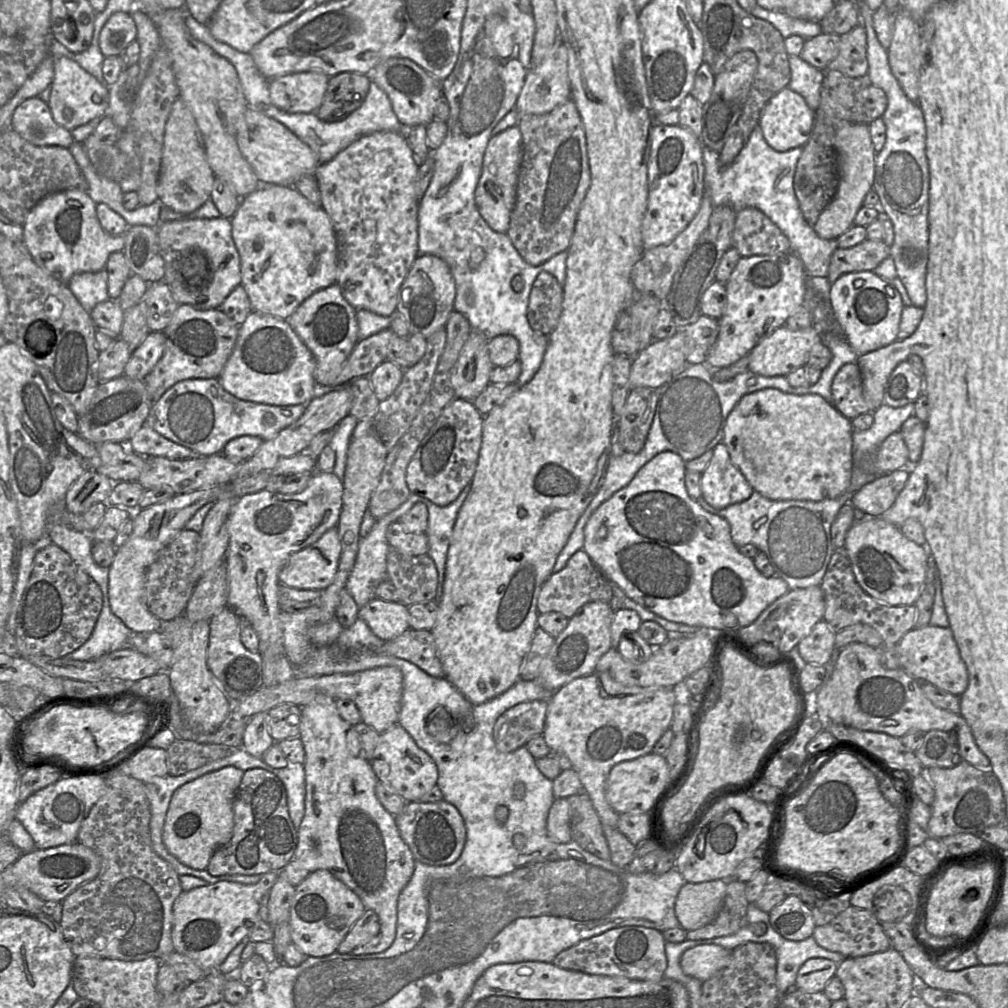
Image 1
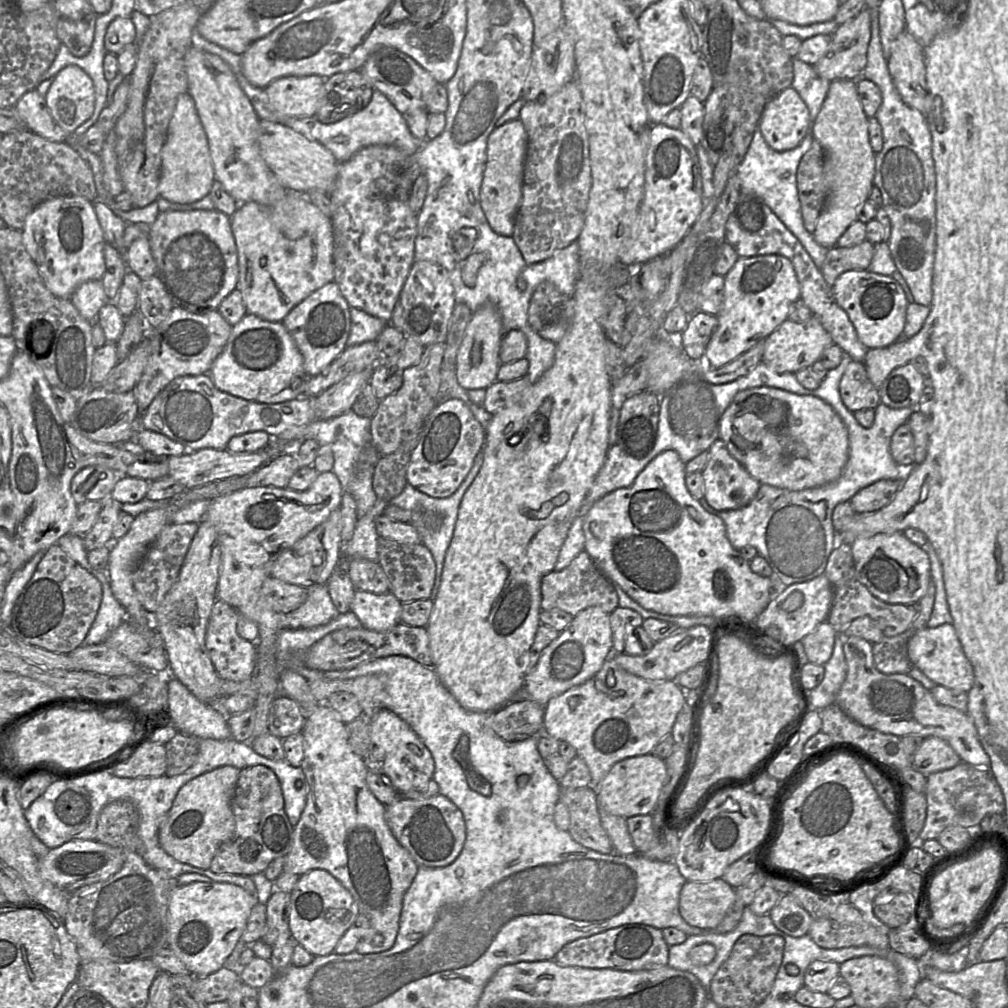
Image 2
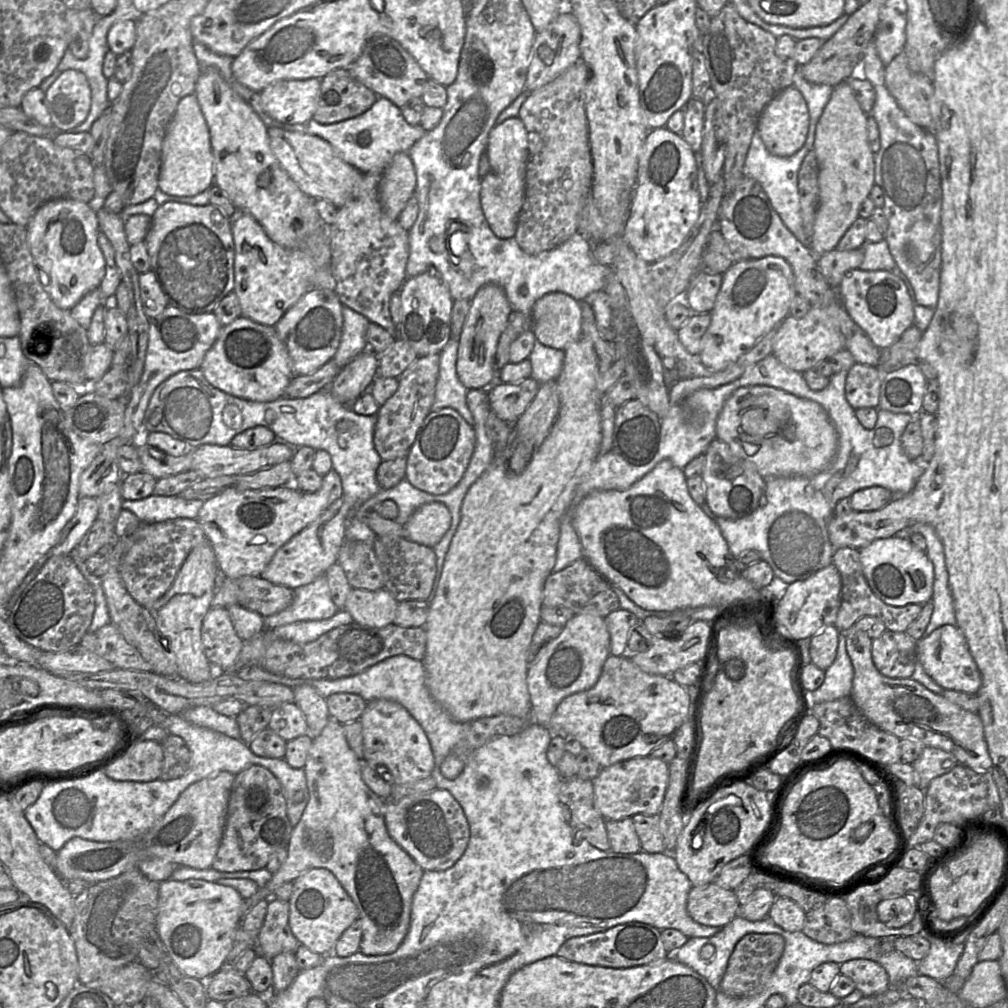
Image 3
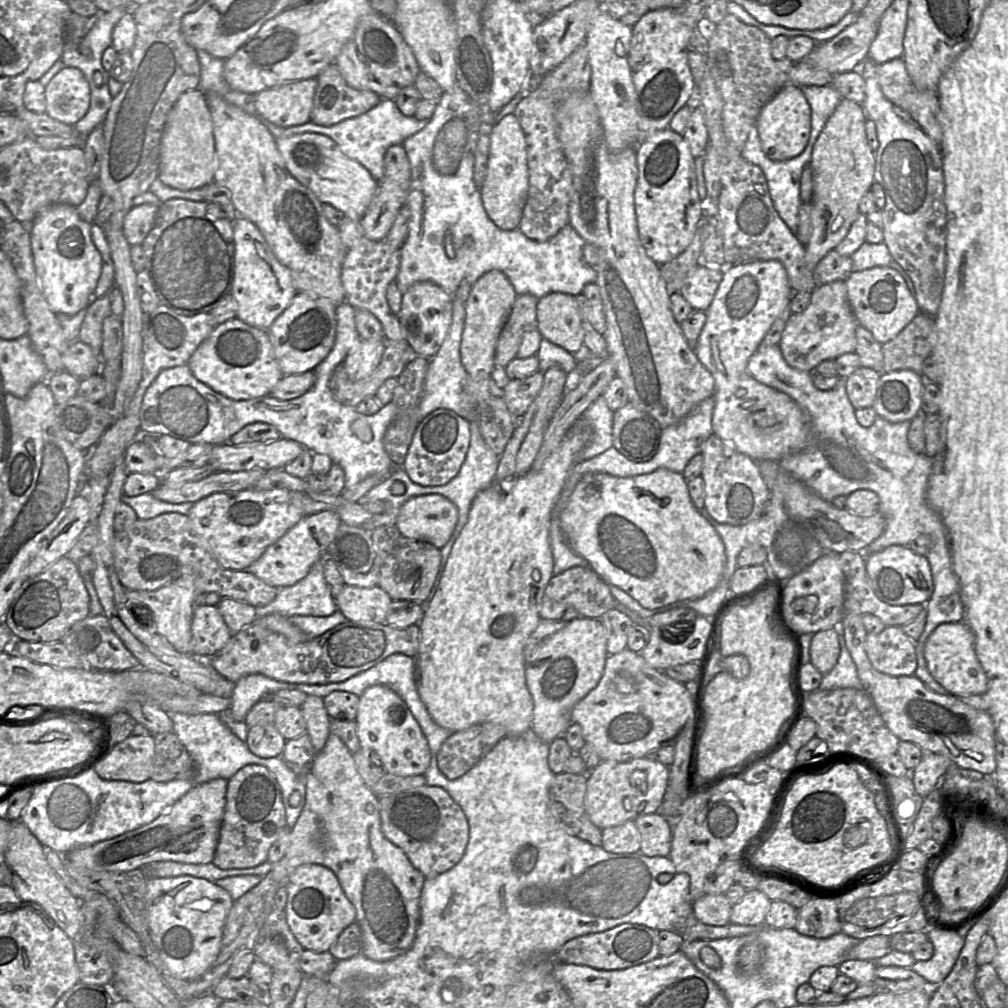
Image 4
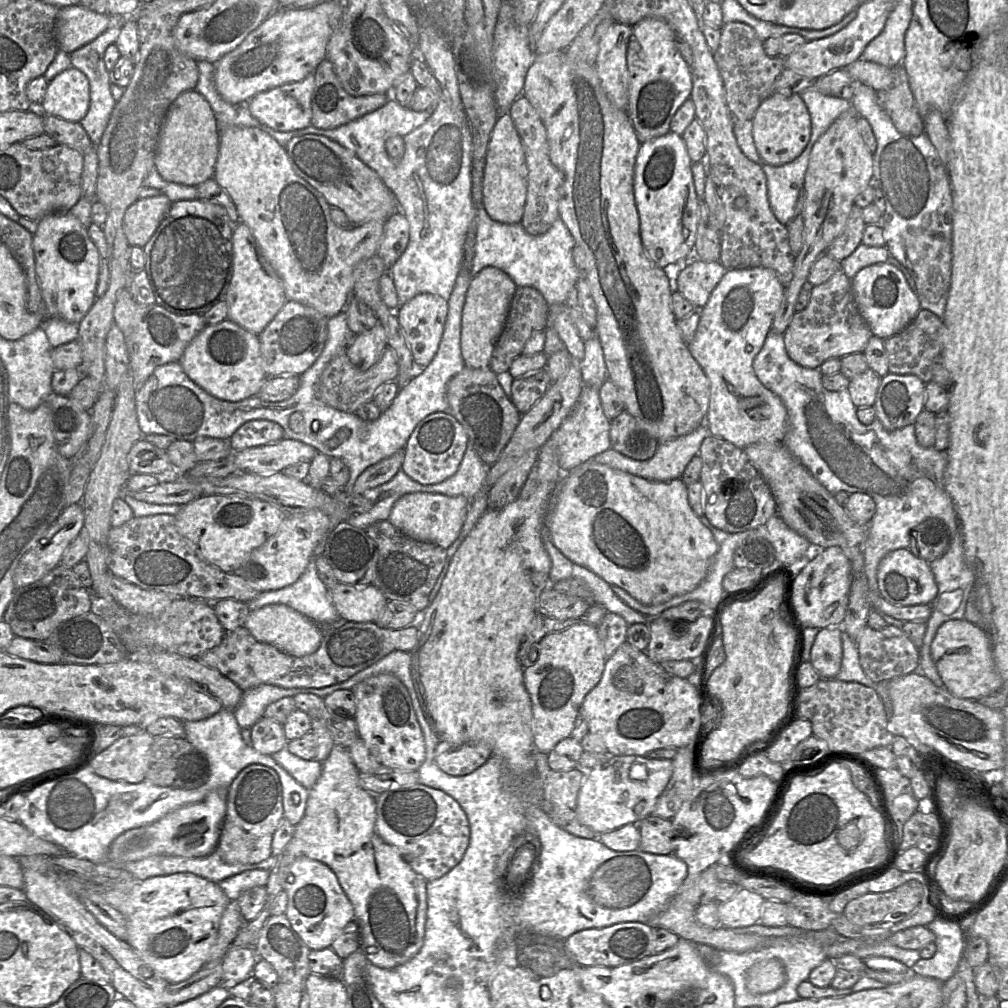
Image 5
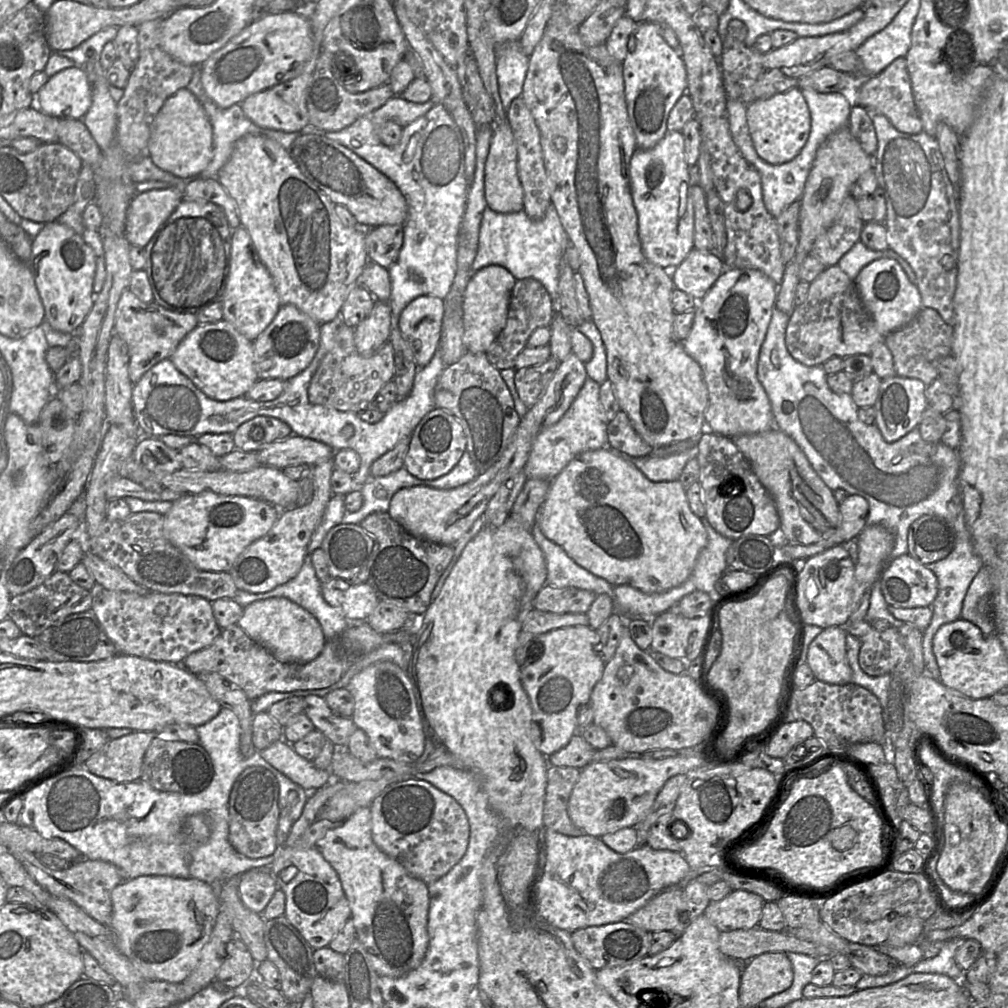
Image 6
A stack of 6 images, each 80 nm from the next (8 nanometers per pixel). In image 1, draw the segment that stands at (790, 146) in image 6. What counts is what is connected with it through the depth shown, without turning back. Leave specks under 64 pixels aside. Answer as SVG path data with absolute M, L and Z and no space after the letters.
M790 88L774 95L759 120L766 143L775 151L787 152L804 147L815 124L816 113L805 99Z

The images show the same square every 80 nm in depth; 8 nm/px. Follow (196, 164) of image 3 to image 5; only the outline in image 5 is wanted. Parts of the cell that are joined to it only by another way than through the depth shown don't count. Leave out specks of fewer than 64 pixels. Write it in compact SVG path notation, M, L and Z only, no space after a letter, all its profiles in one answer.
M195 89L180 94L170 105L163 122L155 155L155 168L169 182L197 187L214 177L219 135L214 112L207 100Z

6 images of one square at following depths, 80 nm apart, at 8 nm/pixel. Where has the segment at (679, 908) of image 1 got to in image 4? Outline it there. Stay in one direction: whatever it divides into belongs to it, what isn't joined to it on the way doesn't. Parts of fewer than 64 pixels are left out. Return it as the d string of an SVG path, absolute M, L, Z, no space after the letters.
M704 894L692 903L695 918L706 925L724 926L730 923L732 905L725 894Z

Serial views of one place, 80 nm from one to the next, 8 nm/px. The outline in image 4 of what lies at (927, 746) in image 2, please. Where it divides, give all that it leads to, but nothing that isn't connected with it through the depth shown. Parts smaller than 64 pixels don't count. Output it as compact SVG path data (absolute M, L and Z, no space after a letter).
M924 752L919 765L910 771L915 789L923 798L929 795L952 767L953 761L945 755Z

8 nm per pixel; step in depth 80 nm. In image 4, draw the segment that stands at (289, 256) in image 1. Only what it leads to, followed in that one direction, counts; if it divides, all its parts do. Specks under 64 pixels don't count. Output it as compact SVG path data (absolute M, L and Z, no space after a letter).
M237 217L233 222L233 236L235 270L231 295L238 305L237 318L249 326L268 330L290 305L298 291L289 269L277 260L253 222Z

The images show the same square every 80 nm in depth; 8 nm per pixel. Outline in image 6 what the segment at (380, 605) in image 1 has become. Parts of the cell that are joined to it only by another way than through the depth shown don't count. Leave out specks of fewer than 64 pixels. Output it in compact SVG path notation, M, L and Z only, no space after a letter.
M330 578L321 584L324 600L338 608L350 622L366 622L379 600L367 583Z

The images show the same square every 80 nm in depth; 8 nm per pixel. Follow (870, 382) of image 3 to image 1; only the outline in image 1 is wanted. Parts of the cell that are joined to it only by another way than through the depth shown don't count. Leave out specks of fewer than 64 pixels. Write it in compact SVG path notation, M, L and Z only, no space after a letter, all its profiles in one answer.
M856 362L839 369L832 381L831 395L834 407L850 420L876 410L864 398L862 375Z

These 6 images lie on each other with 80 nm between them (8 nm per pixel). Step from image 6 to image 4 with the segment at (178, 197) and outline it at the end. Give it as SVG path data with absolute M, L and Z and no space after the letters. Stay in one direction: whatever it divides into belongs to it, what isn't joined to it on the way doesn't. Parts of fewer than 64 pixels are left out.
M145 203L133 206L125 215L123 232L131 246L141 245L153 228L159 206Z

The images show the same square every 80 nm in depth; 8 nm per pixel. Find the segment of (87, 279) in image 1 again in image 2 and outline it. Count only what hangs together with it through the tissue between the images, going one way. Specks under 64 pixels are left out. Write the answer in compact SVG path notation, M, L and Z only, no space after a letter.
M102 279L82 283L70 299L80 315L89 322L95 322L100 308L110 301L105 294Z

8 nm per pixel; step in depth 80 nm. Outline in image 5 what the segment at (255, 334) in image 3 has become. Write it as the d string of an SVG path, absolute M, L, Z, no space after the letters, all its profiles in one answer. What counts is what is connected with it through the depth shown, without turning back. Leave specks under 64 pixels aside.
M229 319L216 325L206 325L186 347L179 363L195 384L210 395L229 402L256 396L268 379L263 368L259 337Z

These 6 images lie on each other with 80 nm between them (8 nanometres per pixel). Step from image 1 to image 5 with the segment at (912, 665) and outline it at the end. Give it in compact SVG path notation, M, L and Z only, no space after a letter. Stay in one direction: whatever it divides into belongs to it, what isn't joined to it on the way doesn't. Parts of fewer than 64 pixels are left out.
M965 619L949 620L938 628L931 644L931 656L944 687L956 697L980 699L1002 688L989 636L982 627Z

